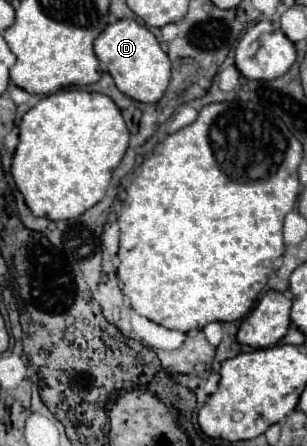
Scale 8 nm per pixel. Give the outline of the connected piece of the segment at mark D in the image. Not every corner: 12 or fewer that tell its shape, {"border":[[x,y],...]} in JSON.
{"border":[[108,25],[94,53],[116,87],[156,103],[172,63],[148,27]]}

